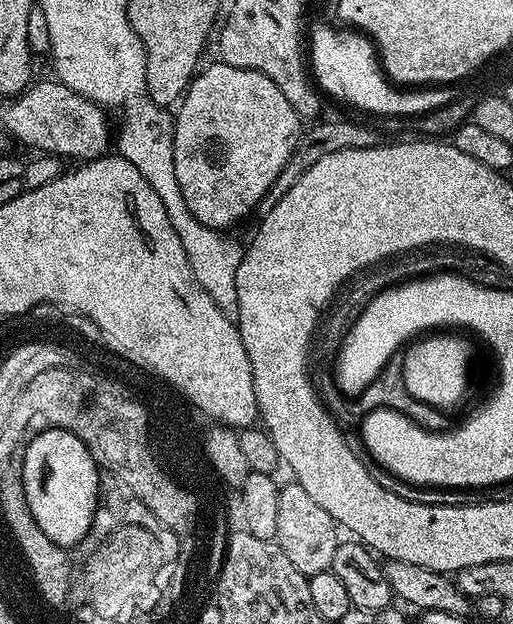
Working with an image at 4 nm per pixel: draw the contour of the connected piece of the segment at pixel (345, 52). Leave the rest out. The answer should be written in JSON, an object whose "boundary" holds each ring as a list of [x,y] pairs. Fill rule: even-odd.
{"boundary":[[[358,31],[352,37],[348,37],[347,35],[329,35],[316,32],[311,38],[311,44],[311,54],[309,53],[311,72],[314,81],[326,95],[329,93],[333,97],[361,110],[381,116],[393,116],[392,118],[414,116],[417,113],[427,113],[439,108],[439,105],[437,105],[437,92],[424,92],[421,93],[421,96],[405,96],[404,93],[393,92],[392,88],[389,88],[388,84],[378,75],[377,63],[373,61],[372,51],[364,33]]]}

